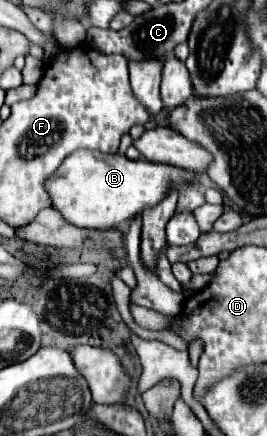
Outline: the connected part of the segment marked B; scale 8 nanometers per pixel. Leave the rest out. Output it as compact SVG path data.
M75 151L73 155L69 155L69 159L65 159L65 163L61 163L61 167L57 169L57 175L53 175L53 179L49 179L45 187L49 187L53 207L57 207L61 215L69 219L69 223L77 227L85 227L85 229L113 229L123 223L129 223L135 217L141 217L145 209L159 205L171 191L179 193L183 185L189 185L195 181L199 181L197 175L181 167L151 163L147 159L131 161L125 155L117 155L117 153L101 155L99 151Z

